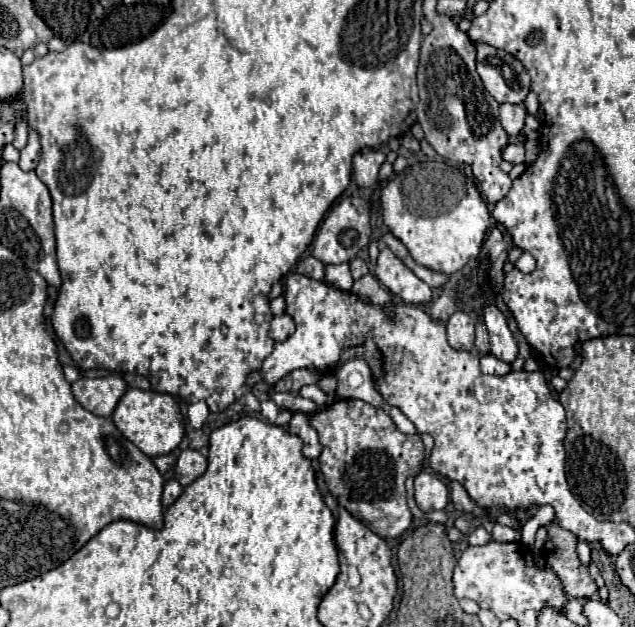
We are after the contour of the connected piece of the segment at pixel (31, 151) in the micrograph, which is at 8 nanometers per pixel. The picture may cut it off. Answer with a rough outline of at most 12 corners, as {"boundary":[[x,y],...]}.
{"boundary":[[29,131],[29,143],[21,149],[19,167],[33,171],[39,163],[39,135]]}

